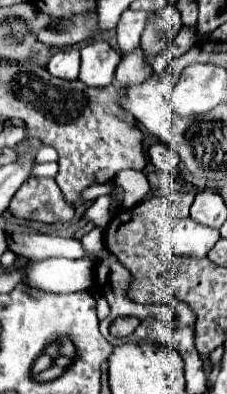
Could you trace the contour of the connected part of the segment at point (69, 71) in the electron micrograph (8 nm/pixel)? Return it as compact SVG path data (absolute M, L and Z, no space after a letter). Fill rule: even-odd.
M61 50L51 56L47 70L63 80L75 80L79 76L79 50Z

